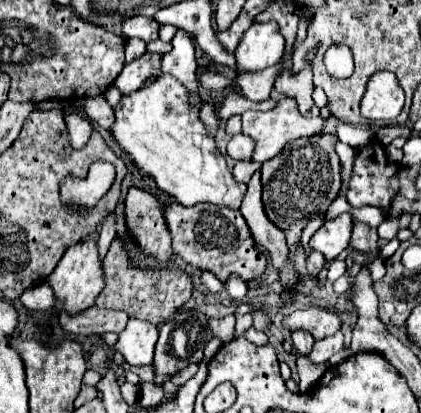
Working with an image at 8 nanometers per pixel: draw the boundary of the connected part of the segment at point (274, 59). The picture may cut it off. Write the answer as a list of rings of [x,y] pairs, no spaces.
[[[274,20],[254,22],[236,48],[236,60],[242,72],[258,72],[278,64],[284,52],[284,38]]]

